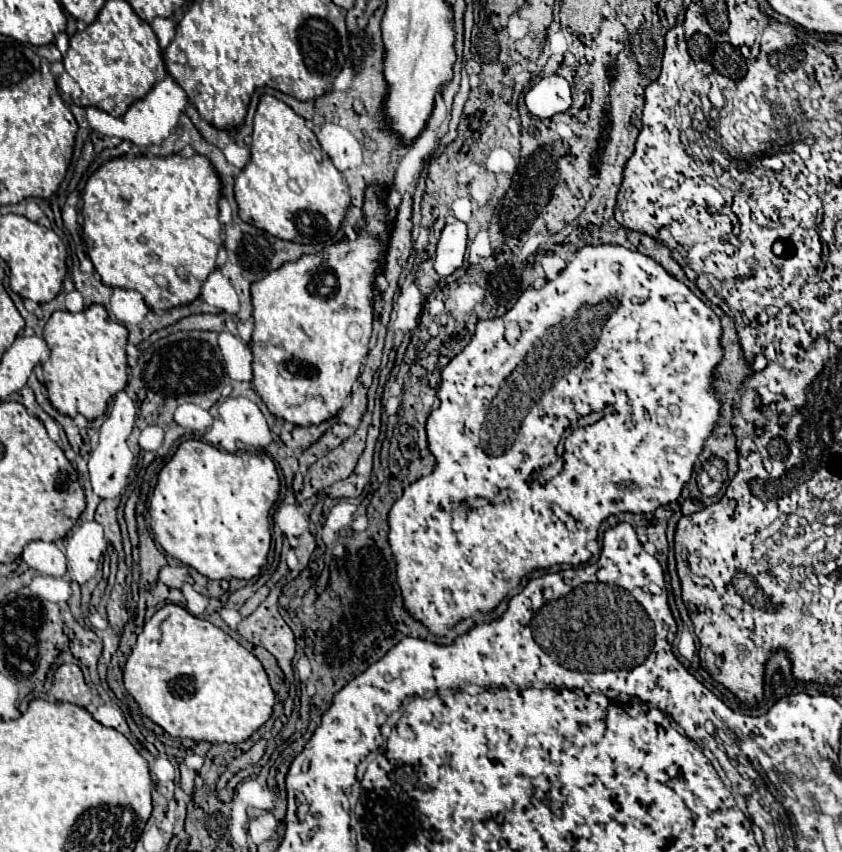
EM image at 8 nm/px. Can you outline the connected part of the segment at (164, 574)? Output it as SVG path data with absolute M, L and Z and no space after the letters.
M162 567L160 569L160 581L168 587L174 587L174 589L180 589L184 581L188 581L188 569L186 567Z

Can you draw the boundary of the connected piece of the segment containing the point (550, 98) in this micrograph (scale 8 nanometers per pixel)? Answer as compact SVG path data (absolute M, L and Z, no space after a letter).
M550 75L544 77L538 85L534 85L526 93L526 105L528 111L540 119L548 119L556 113L568 111L572 103L570 97L570 85L564 77L560 75Z

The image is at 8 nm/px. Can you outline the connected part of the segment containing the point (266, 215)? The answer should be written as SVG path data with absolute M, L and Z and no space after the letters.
M262 95L256 115L254 115L254 131L252 131L252 159L242 169L236 179L236 203L240 219L266 229L270 235L286 241L296 241L302 245L308 243L326 243L336 235L340 223L350 205L350 193L346 189L346 181L342 173L332 165L330 157L322 151L316 135L306 127L306 121L296 115L286 103L272 95Z

